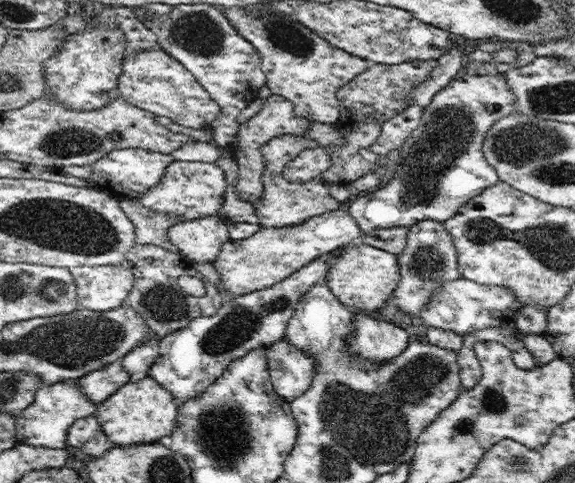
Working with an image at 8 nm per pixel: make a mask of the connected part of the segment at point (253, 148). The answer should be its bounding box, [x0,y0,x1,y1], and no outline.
[233,94,311,204]

